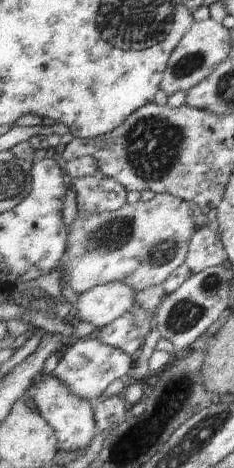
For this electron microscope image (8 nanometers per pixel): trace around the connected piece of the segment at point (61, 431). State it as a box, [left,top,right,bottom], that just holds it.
[22,373,97,452]

